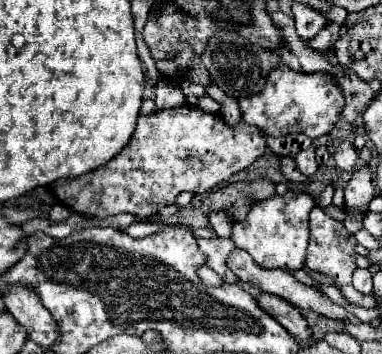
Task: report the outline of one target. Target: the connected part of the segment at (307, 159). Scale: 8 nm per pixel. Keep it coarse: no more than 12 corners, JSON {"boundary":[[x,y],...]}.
{"boundary":[[312,149],[300,151],[294,159],[300,173],[316,175],[318,163]]}

